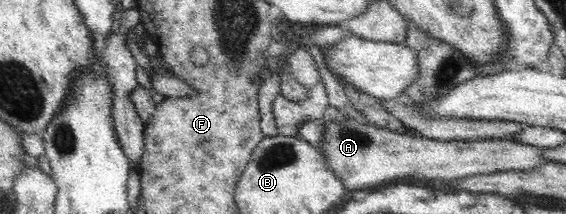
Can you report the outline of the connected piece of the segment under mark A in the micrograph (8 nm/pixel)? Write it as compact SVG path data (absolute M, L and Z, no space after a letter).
M354 119L324 120L324 142L316 144L316 149L326 155L332 171L340 175L344 187L350 192L358 192L360 188L404 180L402 176L424 176L428 180L454 180L460 177L478 174L494 174L494 172L508 172L508 170L523 170L530 172L544 164L544 149L536 145L518 143L512 139L481 139L474 141L439 141L426 137L414 137L410 134L400 134L367 122L357 123Z

